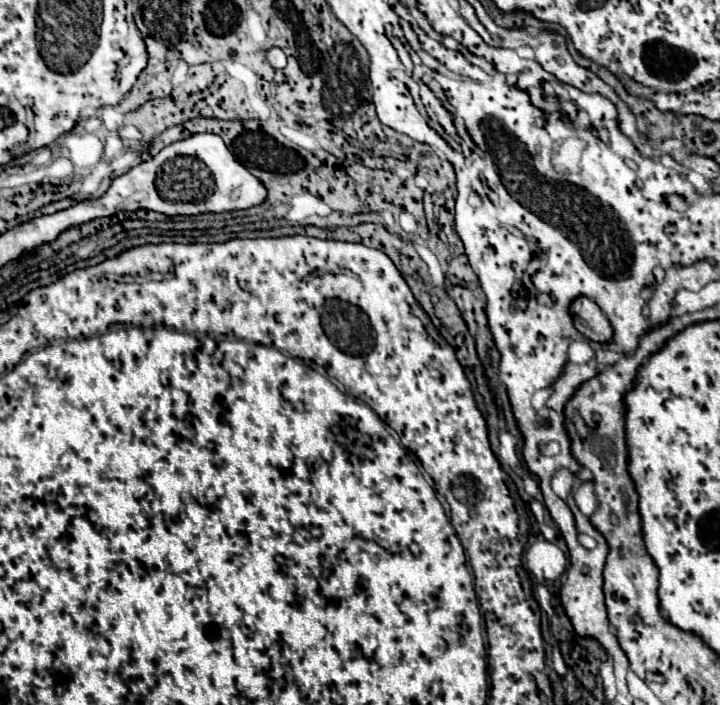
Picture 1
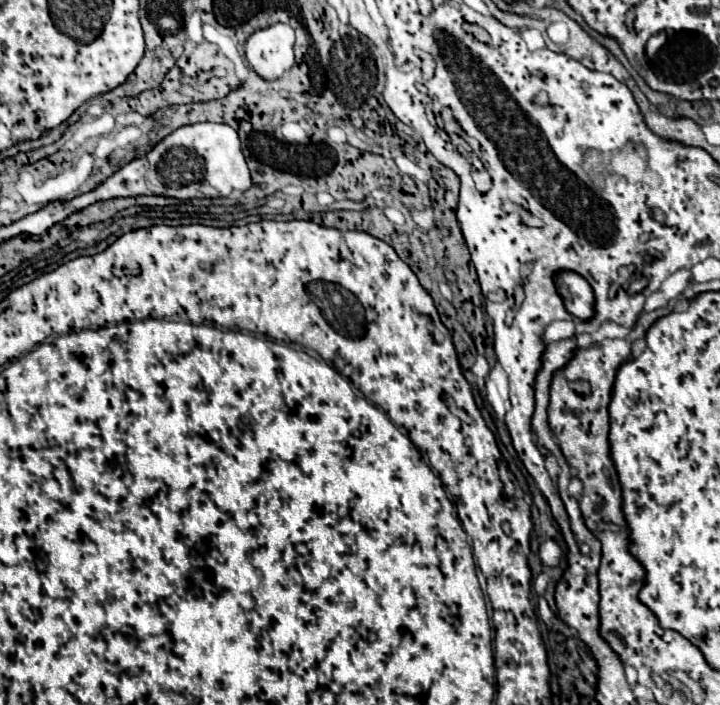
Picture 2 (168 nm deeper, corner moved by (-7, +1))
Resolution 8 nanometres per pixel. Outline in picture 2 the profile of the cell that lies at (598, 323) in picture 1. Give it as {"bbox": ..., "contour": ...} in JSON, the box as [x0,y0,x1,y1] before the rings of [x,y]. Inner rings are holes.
{"bbox":[555,271,595,321],"contour":[[[563,271],[555,275],[555,285],[559,295],[565,301],[565,309],[581,321],[589,321],[595,317],[595,295],[591,291],[591,285],[571,271]]]}

